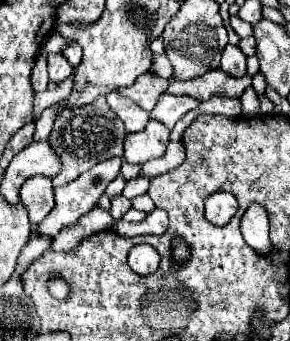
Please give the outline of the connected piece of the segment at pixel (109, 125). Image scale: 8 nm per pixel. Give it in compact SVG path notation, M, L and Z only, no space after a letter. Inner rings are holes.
M100 95L94 103L88 103L84 107L68 109L68 115L70 117L66 121L58 121L58 119L54 121L54 129L48 137L50 147L54 149L56 155L60 155L60 161L62 161L62 171L52 177L54 187L66 185L74 181L78 175L82 175L84 171L88 171L90 167L94 167L96 163L112 159L112 157L122 157L124 153L124 147L122 147L122 141L126 137L124 123L108 107L104 95Z

